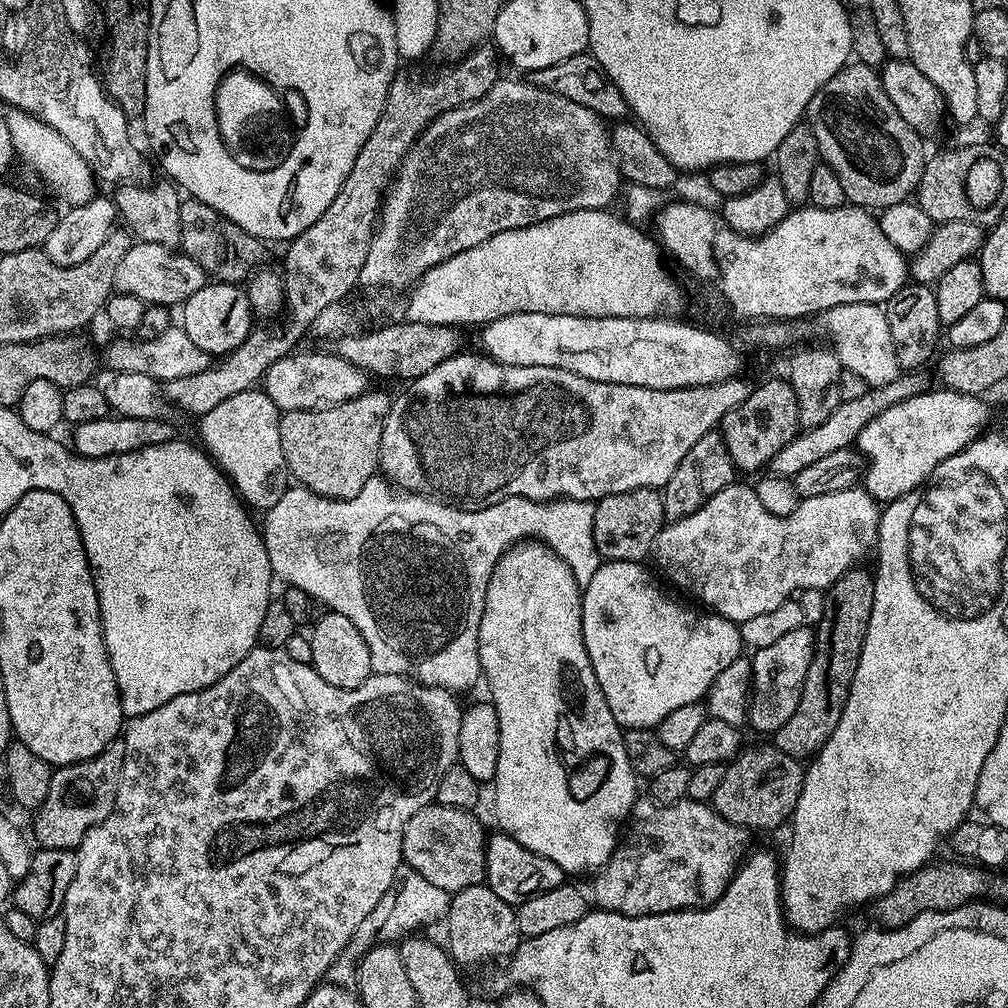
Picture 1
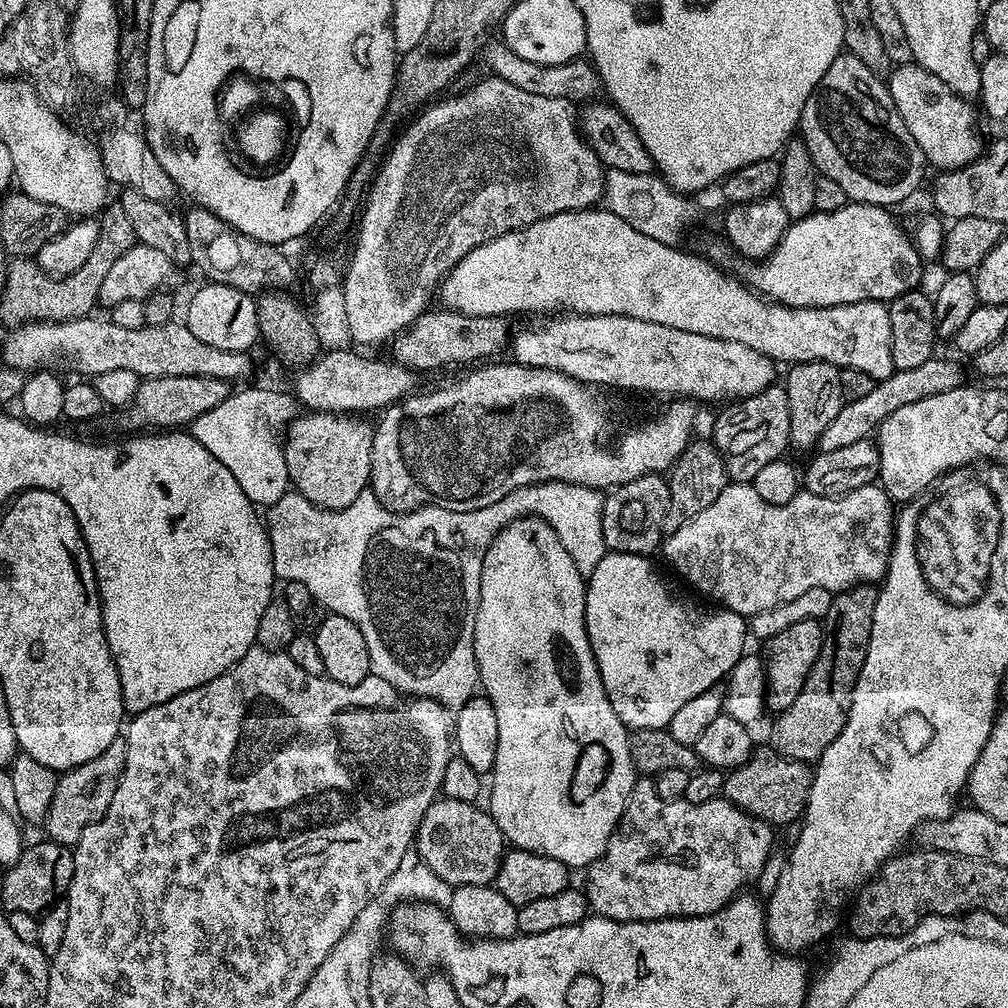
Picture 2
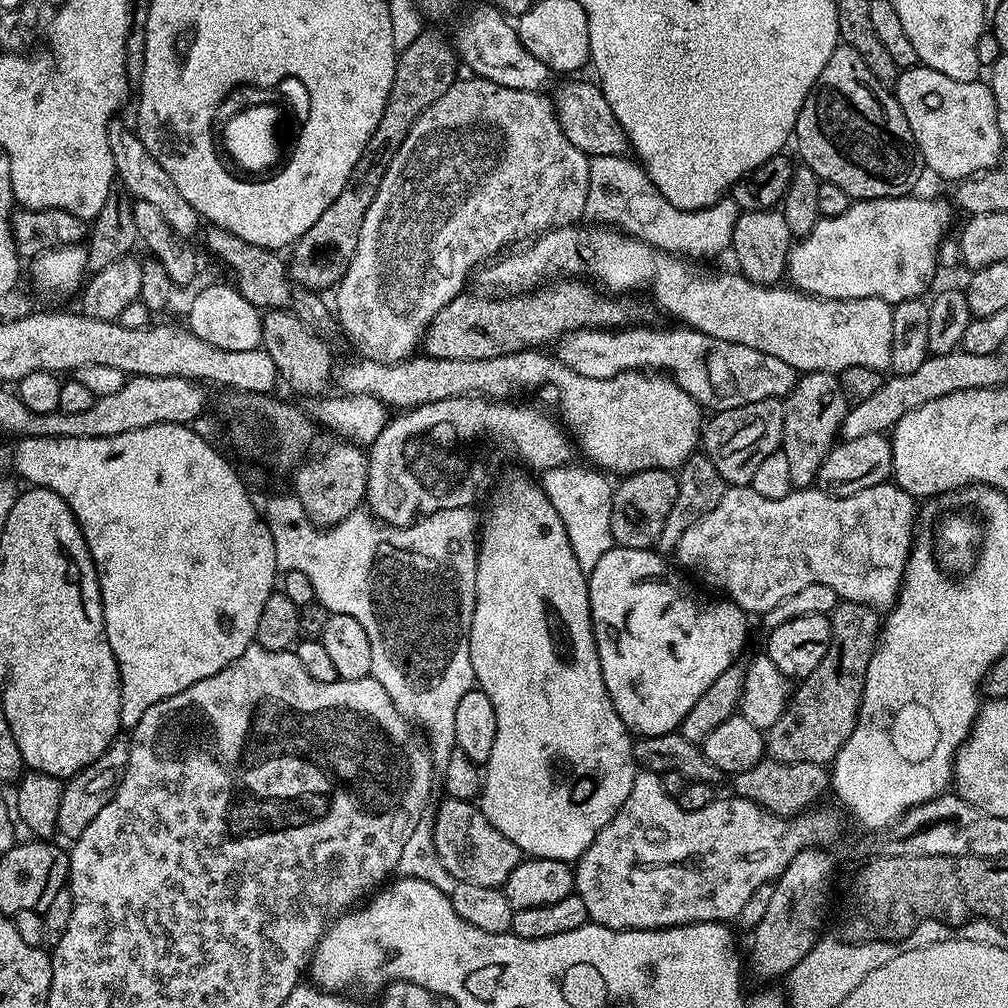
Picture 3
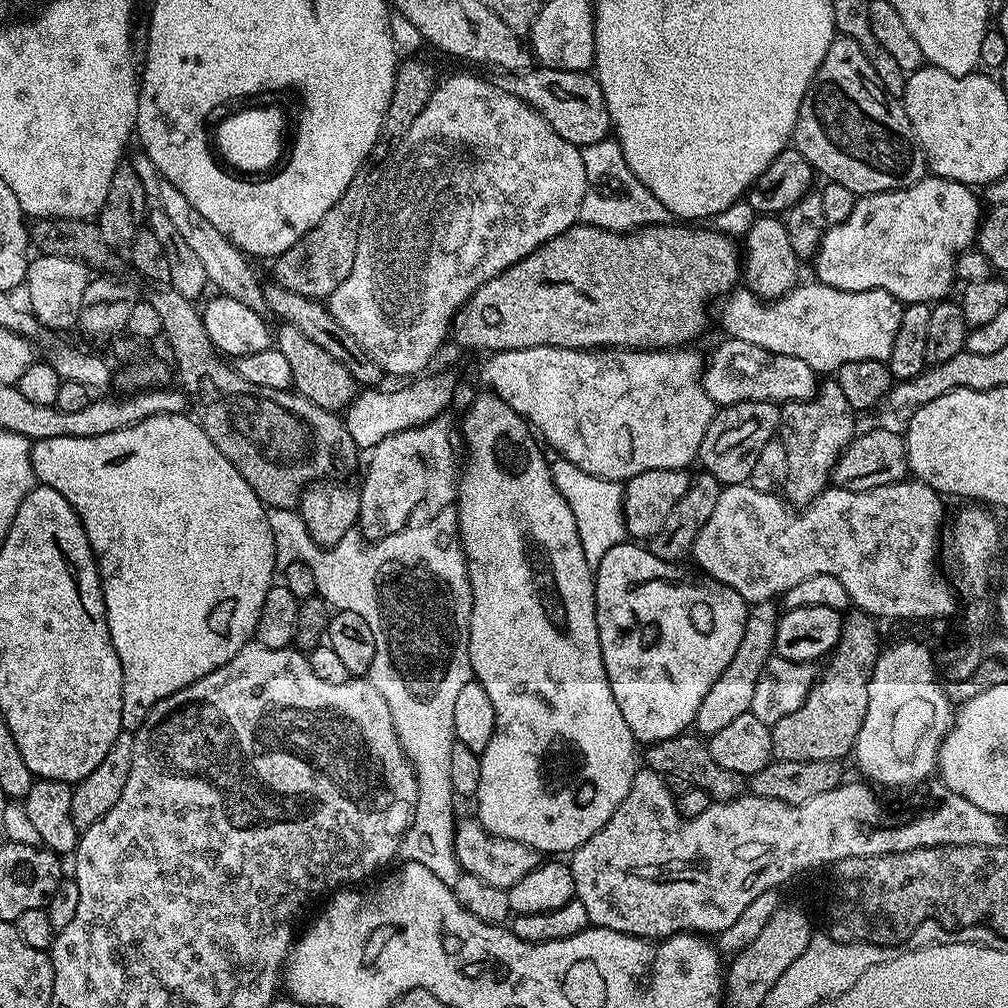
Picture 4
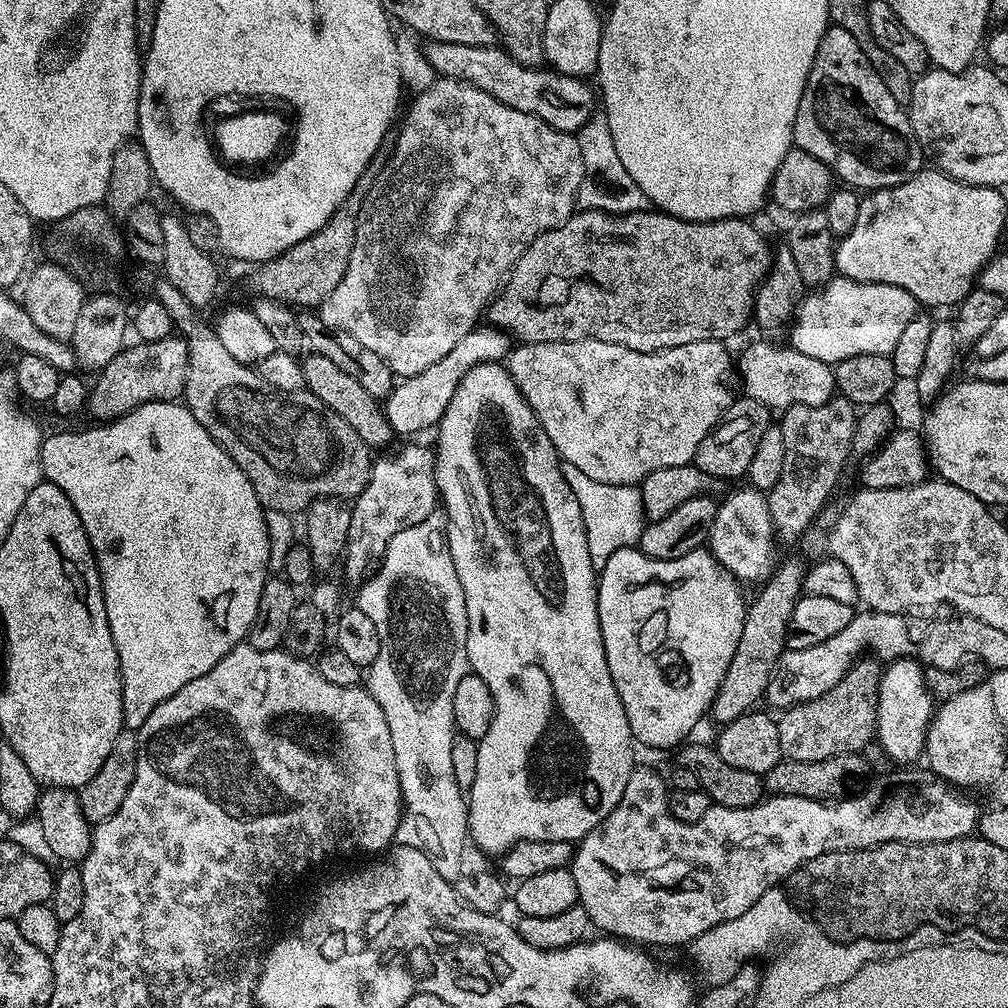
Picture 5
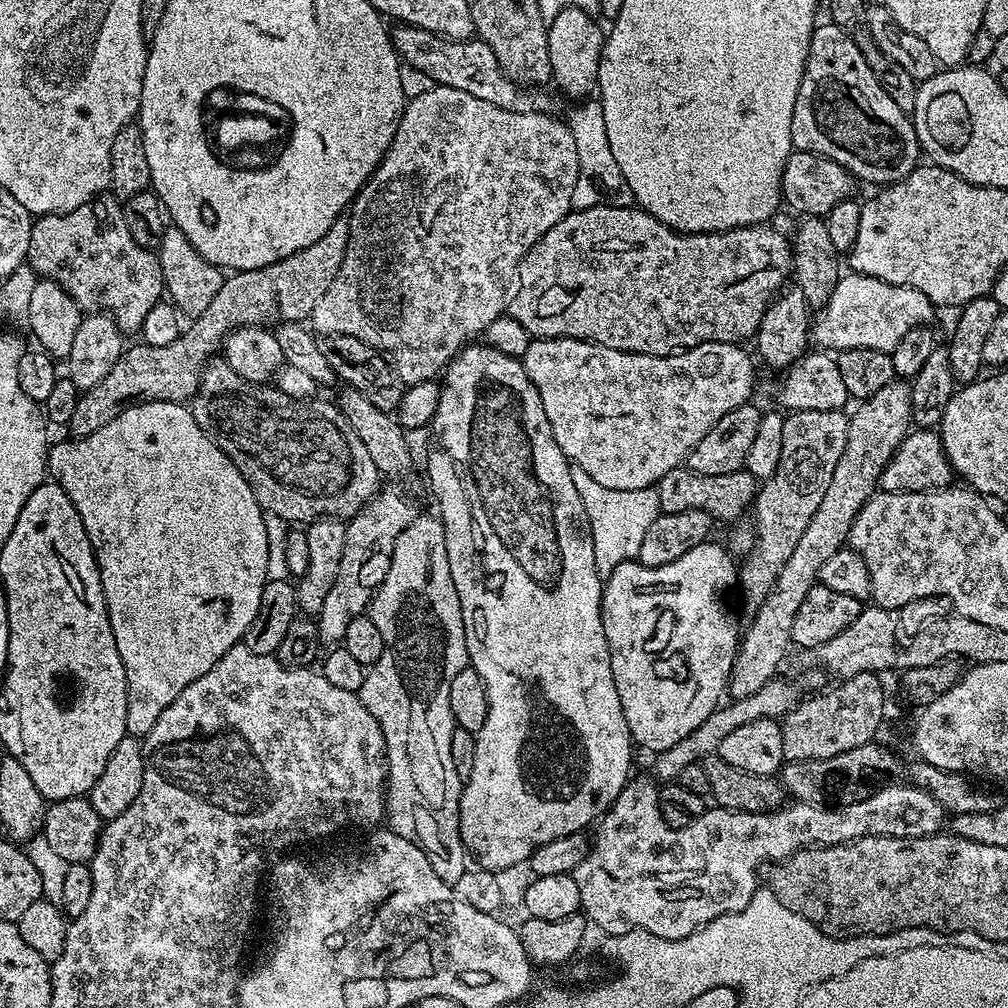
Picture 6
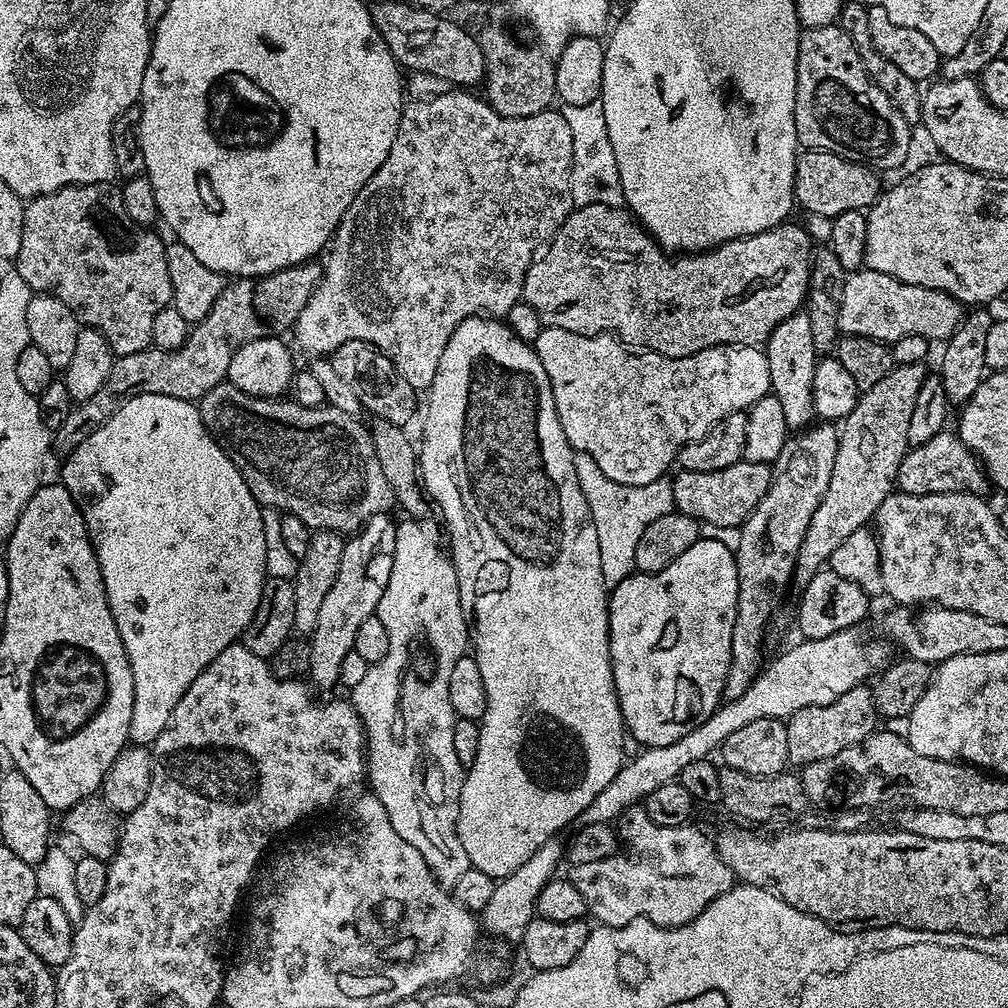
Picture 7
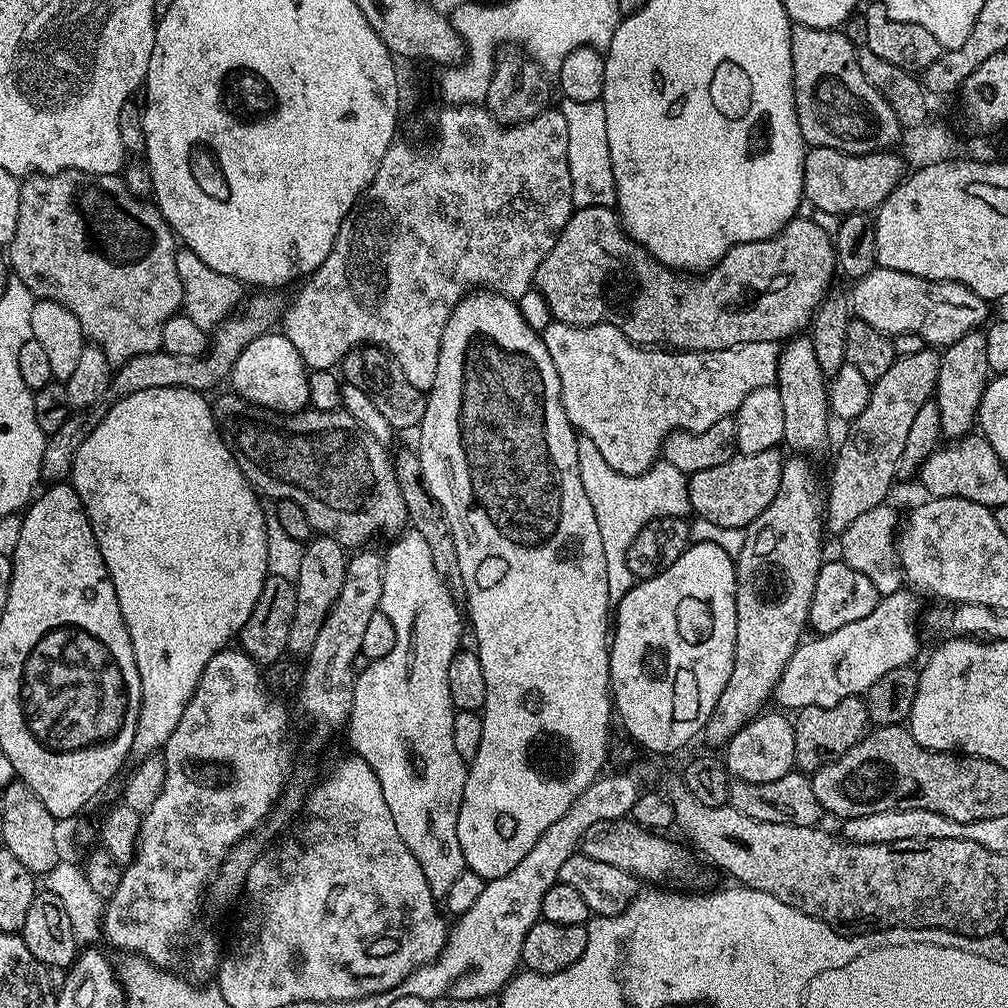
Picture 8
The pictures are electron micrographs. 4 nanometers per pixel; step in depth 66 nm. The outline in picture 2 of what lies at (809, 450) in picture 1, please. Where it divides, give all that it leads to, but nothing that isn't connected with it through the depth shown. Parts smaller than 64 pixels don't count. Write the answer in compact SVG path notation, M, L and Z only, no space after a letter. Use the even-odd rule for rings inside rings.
M933 358L922 362L922 366L914 366L914 370L893 371L890 378L875 381L870 394L845 403L842 410L834 414L834 422L830 422L830 426L826 426L822 432L819 451L838 450L853 442L869 439L882 421L894 414L894 410L902 410L902 406L910 406L910 402L922 402L922 398L930 398L934 394L946 394L946 390L954 390L964 383L963 370L952 360Z

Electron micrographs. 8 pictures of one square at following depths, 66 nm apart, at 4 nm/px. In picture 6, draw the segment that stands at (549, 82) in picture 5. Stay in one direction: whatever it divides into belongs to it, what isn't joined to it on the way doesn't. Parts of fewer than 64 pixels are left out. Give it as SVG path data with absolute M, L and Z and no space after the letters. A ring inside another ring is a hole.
M405 24L391 33L392 44L396 47L396 55L403 63L414 70L422 70L433 82L450 86L454 90L466 90L466 94L474 94L474 98L482 98L482 102L490 102L490 106L498 106L502 110L515 112L547 112L555 113L555 91L547 92L544 86L521 86L498 66L498 58L494 58L494 50L485 40L469 38L451 40L439 36L436 32L416 28L413 24Z

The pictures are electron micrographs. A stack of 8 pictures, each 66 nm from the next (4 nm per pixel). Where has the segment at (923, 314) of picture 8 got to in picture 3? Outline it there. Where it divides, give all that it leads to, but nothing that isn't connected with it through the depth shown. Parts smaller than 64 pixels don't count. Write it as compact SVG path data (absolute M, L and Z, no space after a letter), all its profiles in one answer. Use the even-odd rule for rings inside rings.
M566 224L555 228L549 228L547 232L539 233L539 235L537 235L531 242L525 243L523 246L517 247L515 250L505 251L499 258L493 259L491 262L483 265L483 267L475 273L474 280L477 280L477 282L480 283L481 289L479 288L479 291L492 298L519 296L522 292L529 292L532 289L539 287L541 282L550 282L555 278L584 278L593 276L593 278L588 278L595 281L595 283L599 285L605 293L640 294L636 292L649 292L649 294L652 295L653 300L651 300L651 303L653 305L656 303L662 311L669 312L669 314L676 319L673 321L683 322L687 327L694 329L694 331L706 334L710 338L718 338L722 342L734 342L738 346L750 346L750 350L762 350L762 354L774 354L774 358L782 358L782 362L786 362L791 368L796 369L797 373L800 374L806 372L835 372L839 374L852 366L864 366L879 370L888 368L888 363L890 362L890 333L894 330L894 318L892 317L892 305L886 303L882 298L823 300L820 296L810 296L807 292L798 292L791 286L755 284L740 275L739 271L736 270L731 270L732 272L716 273L711 272L708 268L699 268L699 266L696 265L699 263L689 262L687 259L681 258L679 255L670 252L662 252L659 248L655 248L654 245L646 243L645 240L635 240L634 237L627 236L626 233L611 226L584 226L588 228L580 227L581 226L577 226L576 224Z

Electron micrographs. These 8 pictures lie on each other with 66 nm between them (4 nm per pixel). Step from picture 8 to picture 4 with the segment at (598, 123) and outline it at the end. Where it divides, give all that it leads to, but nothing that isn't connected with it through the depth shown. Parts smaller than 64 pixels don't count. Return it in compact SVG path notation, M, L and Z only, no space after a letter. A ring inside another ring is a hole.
M615 138L599 140L580 148L582 166L586 166L588 189L582 198L579 223L605 228L611 232L634 232L637 228L655 228L669 223L670 213L632 171Z

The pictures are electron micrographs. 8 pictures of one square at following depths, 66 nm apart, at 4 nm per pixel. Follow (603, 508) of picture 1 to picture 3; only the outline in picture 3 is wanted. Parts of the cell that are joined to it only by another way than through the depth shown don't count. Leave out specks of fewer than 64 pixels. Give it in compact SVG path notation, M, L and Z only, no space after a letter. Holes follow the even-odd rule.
M647 468L623 477L621 484L615 485L610 510L610 530L612 539L622 548L651 549L660 539L662 526L666 526L666 514L678 498L676 476L667 468Z

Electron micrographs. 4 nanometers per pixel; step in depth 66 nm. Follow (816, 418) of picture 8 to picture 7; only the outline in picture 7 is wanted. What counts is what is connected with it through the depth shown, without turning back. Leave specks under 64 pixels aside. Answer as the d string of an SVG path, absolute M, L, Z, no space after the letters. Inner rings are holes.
M807 311L796 312L786 322L778 322L770 334L766 345L770 362L770 382L772 392L782 402L789 429L803 430L813 423L816 411L812 401L814 370L818 353L814 346L814 334L810 331L810 318Z

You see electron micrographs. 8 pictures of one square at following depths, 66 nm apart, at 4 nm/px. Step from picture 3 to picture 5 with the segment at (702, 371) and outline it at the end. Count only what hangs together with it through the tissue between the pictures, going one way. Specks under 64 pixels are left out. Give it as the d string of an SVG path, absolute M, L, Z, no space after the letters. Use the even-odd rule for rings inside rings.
M752 344L738 356L738 372L739 368L743 395L762 402L769 410L783 410L794 404L822 406L837 395L833 365L818 362L818 358L810 358L810 354L802 354L790 346Z

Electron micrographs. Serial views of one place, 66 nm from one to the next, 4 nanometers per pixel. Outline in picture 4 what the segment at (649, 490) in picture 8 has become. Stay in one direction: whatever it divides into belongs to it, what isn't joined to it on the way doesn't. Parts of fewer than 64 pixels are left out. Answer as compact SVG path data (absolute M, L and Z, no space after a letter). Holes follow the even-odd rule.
M563 458L551 461L552 481L554 486L566 498L570 510L574 510L574 522L578 522L578 534L582 538L582 546L586 554L586 562L596 569L606 558L606 553L614 546L625 543L624 531L624 489L615 480L603 480L597 476L586 474L574 466L574 462Z

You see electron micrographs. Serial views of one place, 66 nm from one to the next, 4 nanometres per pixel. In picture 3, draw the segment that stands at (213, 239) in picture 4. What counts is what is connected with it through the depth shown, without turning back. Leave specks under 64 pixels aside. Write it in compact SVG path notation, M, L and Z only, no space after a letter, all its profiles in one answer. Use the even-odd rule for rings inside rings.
M114 120L108 127L108 137L110 138L110 150L114 156L115 170L117 179L128 192L136 200L142 200L153 203L159 211L162 218L165 219L174 232L184 239L193 239L193 235L199 233L202 226L202 218L197 211L182 197L178 188L170 179L170 174L166 174L166 170L162 169L158 160L150 154L146 146L142 142L133 129L128 129L119 122Z

